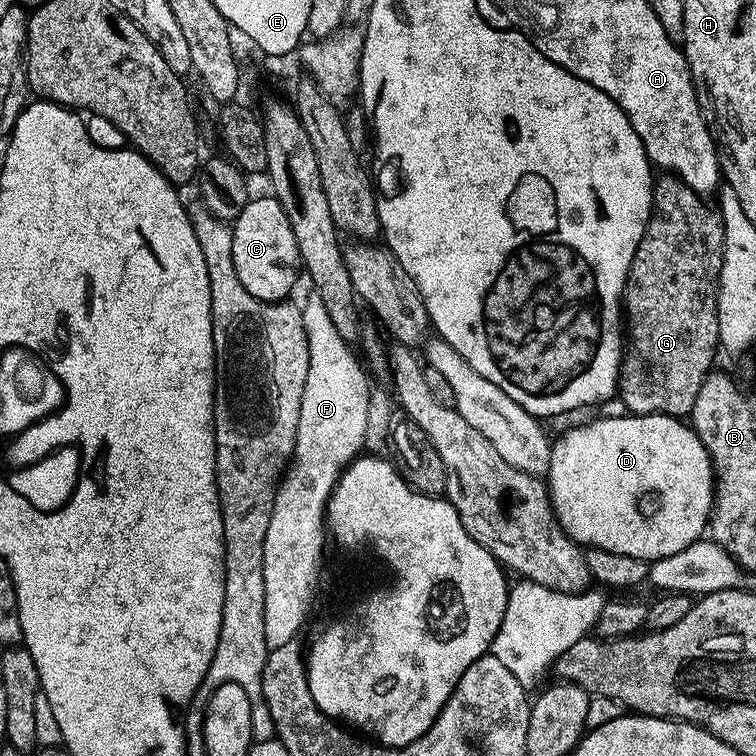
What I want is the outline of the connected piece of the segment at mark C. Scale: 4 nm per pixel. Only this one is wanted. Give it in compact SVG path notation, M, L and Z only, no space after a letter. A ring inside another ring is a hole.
M265 194L265 196L260 196L257 198L249 199L248 205L242 210L242 214L238 214L238 218L231 225L231 230L233 232L233 256L234 256L234 268L238 274L238 282L242 282L242 286L247 290L247 292L254 298L259 300L266 300L269 302L280 302L292 292L292 287L296 284L296 268L298 272L298 265L300 264L300 255L298 254L298 246L294 242L294 230L290 230L290 218L286 218L286 210L282 210L282 206L277 202L276 197L271 194Z

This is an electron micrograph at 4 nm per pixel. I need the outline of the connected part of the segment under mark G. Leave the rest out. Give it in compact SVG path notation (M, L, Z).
M671 174L652 185L652 213L624 283L626 343L618 400L634 416L687 417L718 353L716 291L720 285L724 221L701 193Z

